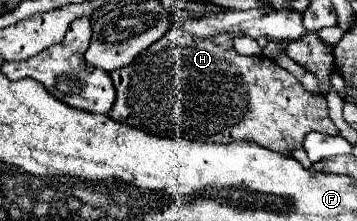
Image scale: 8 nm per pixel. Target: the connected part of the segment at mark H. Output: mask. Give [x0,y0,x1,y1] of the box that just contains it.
[109,27,337,153]

